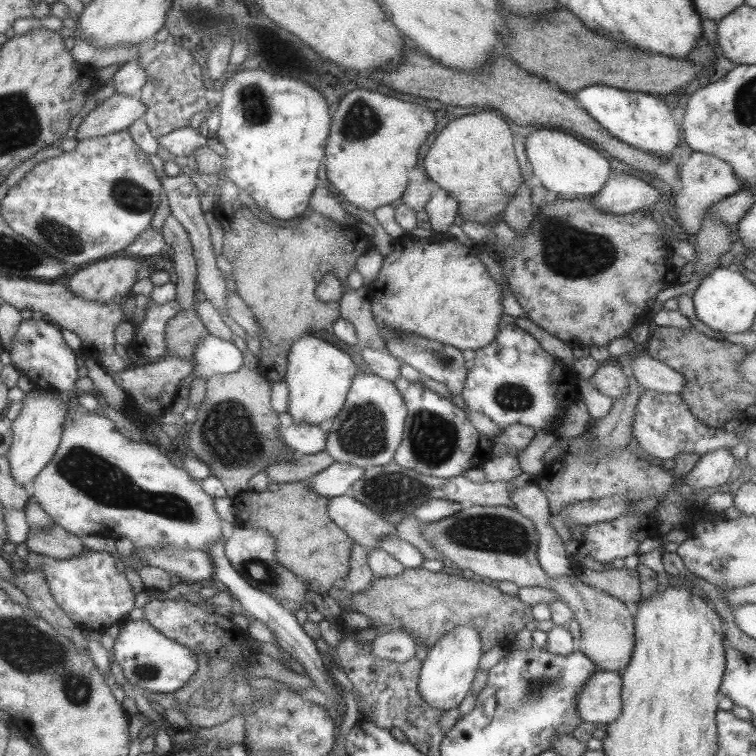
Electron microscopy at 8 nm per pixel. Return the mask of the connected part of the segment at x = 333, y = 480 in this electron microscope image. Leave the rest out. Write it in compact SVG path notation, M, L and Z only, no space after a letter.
M335 461L332 466L314 475L306 482L318 495L339 497L362 478L364 472L365 469L360 466Z

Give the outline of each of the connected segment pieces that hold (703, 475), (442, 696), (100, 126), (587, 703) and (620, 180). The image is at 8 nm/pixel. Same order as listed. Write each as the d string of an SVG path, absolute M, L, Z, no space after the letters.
M720 448L700 456L694 469L687 474L683 482L696 492L713 486L730 483L731 471L737 464L737 459L731 454L731 448Z
M456 625L430 647L427 659L422 662L418 686L419 694L428 705L445 711L460 706L475 680L483 655L480 646L482 641L474 625Z
M114 93L83 118L75 138L80 141L128 129L144 112L146 105L138 95Z
M597 669L576 698L583 722L609 724L622 714L621 672Z
M614 172L604 188L592 195L593 206L604 213L628 214L639 210L648 210L652 204L662 198L660 192L642 180L640 174L634 172Z

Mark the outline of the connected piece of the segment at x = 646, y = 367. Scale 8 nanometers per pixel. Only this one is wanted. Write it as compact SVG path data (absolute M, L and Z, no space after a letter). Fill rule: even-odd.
M640 352L639 356L631 360L628 367L636 380L650 390L679 395L684 390L684 375L664 362L652 358L648 352Z

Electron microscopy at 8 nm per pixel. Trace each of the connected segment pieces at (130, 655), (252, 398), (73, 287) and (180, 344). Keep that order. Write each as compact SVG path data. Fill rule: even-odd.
M127 619L120 627L112 650L128 683L134 688L153 693L175 693L188 684L192 674L198 670L196 653L190 647L158 632L148 621Z
M243 365L232 374L216 374L206 379L206 397L197 410L194 430L212 448L183 448L205 463L211 475L223 483L227 496L234 499L242 491L250 490L248 483L255 474L276 465L278 456L282 456L285 463L291 463L293 459L288 455L293 451L279 434L279 414L272 407L270 396L273 383L257 369Z
M115 257L100 260L76 272L66 284L72 293L92 301L110 303L123 301L137 281L143 260L135 257Z
M196 304L170 318L165 333L165 356L180 359L192 359L198 340L206 338L209 334L206 325L202 324L202 319L196 313Z

